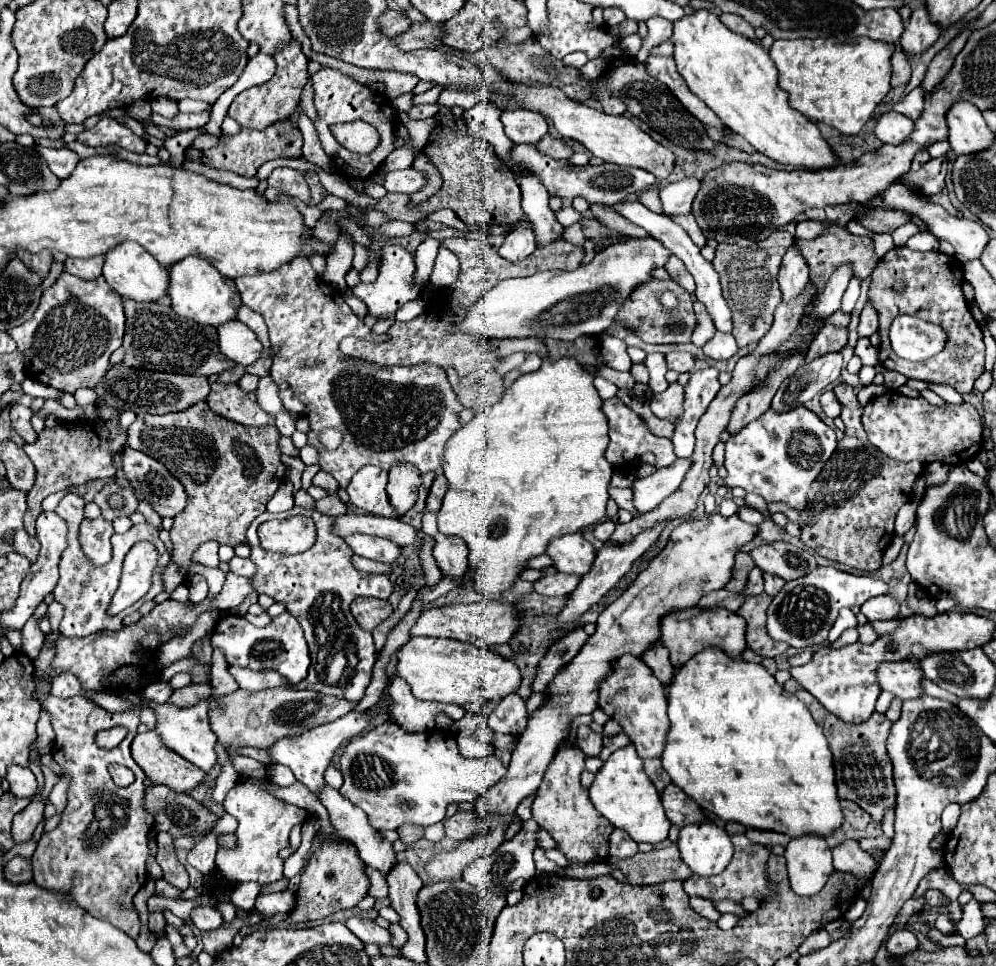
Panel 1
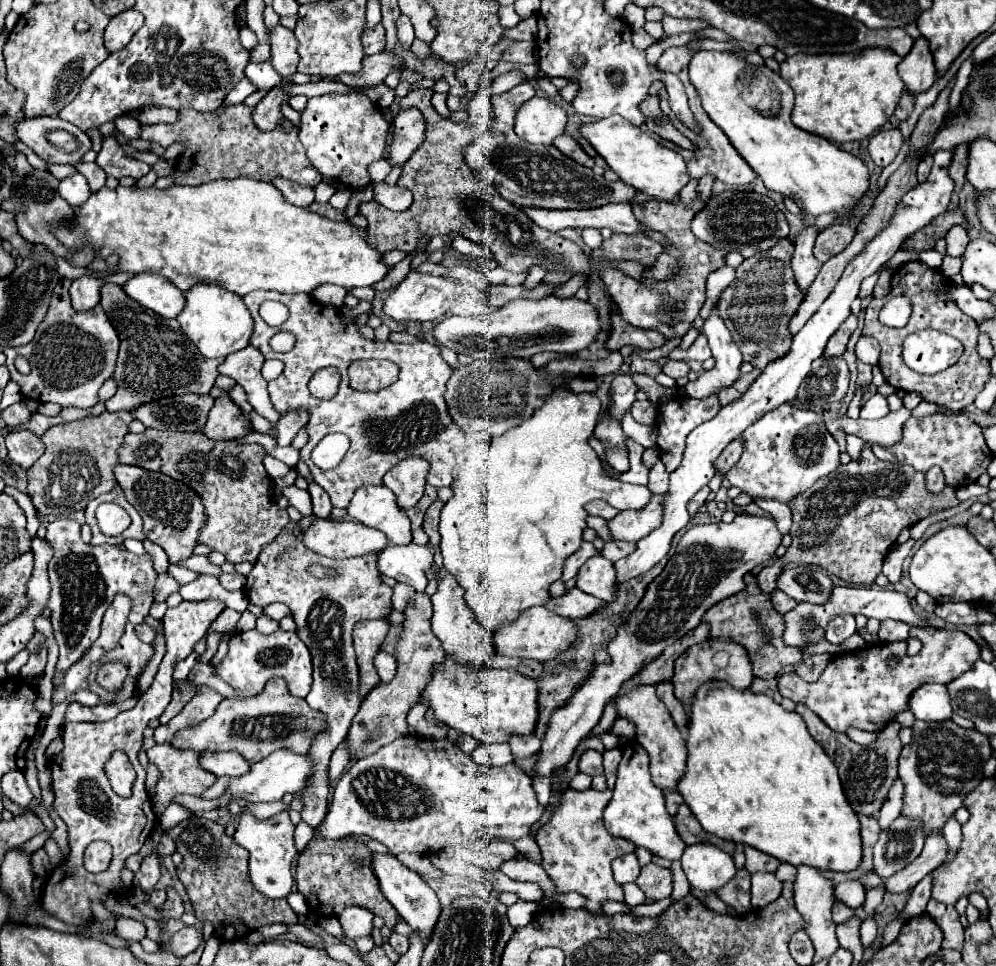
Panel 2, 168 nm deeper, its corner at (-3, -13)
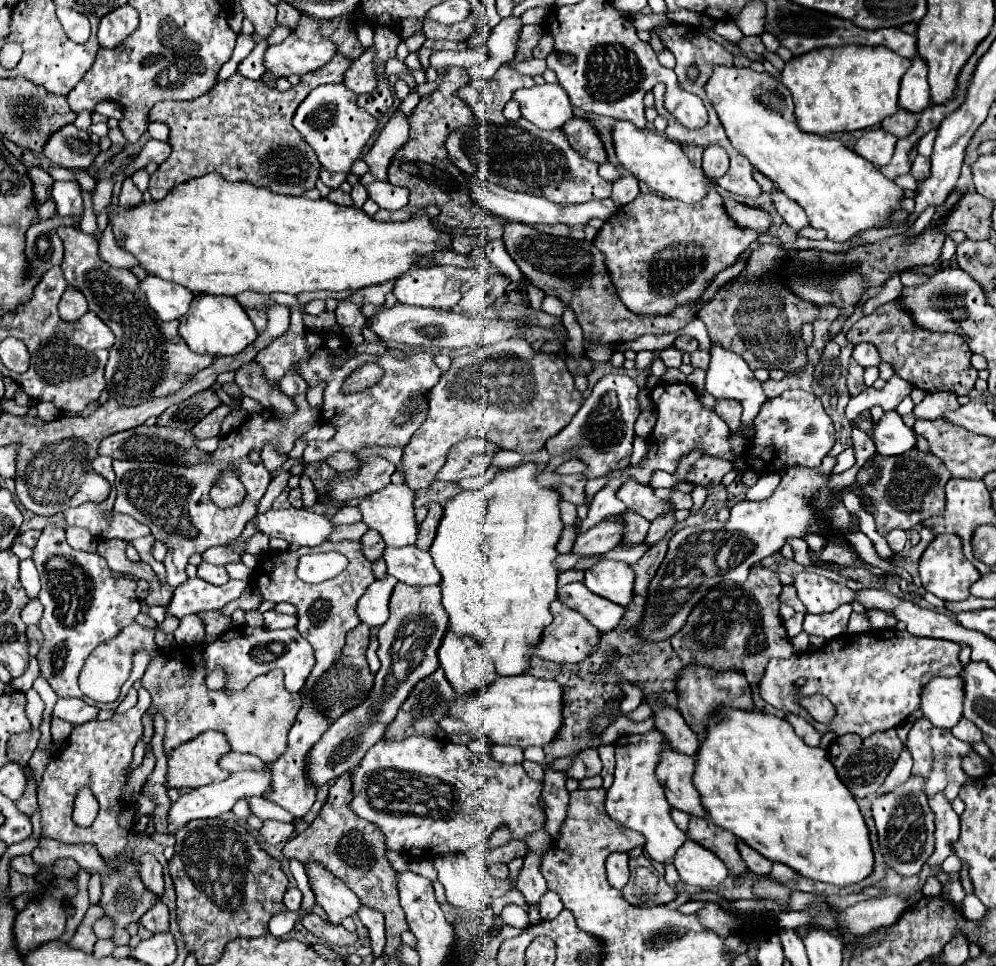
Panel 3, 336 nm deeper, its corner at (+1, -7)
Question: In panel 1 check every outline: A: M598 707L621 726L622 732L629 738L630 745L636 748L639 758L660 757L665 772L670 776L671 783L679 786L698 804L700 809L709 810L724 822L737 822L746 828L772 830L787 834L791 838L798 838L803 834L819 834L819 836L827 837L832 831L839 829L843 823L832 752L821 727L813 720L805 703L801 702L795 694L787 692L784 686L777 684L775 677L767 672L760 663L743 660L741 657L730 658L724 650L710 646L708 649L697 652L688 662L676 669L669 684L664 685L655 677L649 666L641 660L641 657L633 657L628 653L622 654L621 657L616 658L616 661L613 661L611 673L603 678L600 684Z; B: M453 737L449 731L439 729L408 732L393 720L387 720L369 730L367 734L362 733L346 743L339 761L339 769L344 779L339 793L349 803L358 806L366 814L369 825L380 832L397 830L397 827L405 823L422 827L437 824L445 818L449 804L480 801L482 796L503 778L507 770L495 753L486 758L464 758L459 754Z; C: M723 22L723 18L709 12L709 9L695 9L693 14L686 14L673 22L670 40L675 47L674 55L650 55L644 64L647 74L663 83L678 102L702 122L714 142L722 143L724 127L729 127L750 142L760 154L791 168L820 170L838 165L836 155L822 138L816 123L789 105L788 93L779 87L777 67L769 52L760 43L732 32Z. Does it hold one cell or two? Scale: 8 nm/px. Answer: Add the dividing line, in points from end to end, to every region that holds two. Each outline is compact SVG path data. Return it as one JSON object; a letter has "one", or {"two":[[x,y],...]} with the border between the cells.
{"A":{"two":[[666,685],[665,697],[669,727],[660,756]]},"B":"one","C":{"two":[[674,55],[676,69],[688,89],[724,126]]}}

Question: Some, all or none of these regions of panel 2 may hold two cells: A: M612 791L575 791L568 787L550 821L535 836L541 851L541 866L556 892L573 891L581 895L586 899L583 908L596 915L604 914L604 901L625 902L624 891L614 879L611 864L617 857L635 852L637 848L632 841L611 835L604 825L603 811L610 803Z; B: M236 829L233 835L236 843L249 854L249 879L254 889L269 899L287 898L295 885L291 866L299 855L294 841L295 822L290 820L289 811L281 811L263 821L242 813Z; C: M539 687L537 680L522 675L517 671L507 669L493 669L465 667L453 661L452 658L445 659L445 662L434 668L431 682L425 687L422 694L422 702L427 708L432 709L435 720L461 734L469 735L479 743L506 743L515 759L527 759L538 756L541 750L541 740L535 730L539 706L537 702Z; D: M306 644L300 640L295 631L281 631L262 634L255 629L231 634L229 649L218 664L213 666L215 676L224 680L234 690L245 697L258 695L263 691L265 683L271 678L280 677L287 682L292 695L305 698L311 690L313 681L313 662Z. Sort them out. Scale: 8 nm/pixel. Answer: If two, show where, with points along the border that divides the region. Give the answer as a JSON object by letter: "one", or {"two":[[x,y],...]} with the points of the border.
{"A":"one","B":"one","C":{"two":[[535,733],[514,735],[507,744]]},"D":"one"}

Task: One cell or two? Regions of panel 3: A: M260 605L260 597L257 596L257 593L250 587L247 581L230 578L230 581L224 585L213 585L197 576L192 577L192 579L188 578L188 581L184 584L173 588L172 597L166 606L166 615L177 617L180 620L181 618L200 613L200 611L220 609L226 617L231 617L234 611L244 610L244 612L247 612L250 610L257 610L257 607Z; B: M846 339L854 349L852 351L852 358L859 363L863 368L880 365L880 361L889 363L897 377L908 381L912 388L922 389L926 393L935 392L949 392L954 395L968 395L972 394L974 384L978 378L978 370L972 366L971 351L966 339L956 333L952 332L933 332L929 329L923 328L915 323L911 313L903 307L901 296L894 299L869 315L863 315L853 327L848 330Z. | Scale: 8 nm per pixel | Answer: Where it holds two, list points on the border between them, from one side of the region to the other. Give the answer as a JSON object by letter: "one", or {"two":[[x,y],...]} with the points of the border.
{"A":{"two":[[249,587],[235,598],[221,609]]},"B":{"two":[[854,345],[862,341],[870,342],[877,348],[879,357],[882,360]]}}

